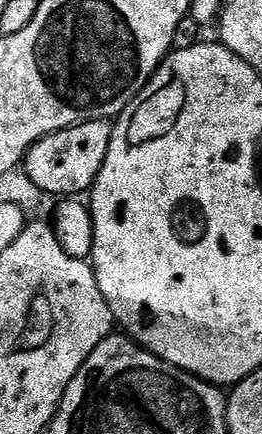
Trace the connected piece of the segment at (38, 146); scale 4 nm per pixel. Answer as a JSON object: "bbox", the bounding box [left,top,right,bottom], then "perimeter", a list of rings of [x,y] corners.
{"bbox":[22,120,113,196],"perimeter":[[[108,120],[94,122],[79,122],[65,130],[47,134],[28,149],[24,157],[22,169],[30,180],[44,191],[46,195],[80,196],[91,191],[96,183],[98,172],[106,160],[106,152],[110,148],[113,123]]]}

